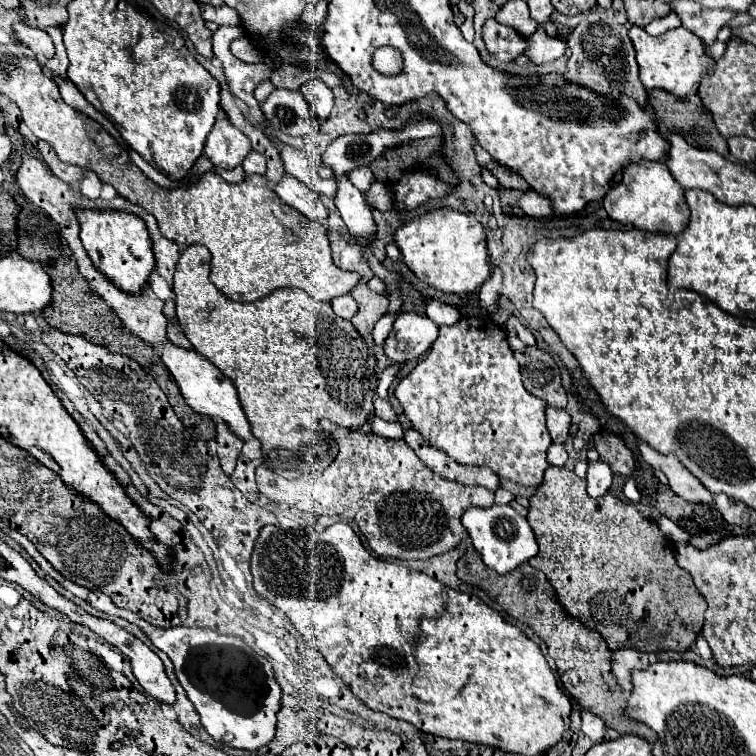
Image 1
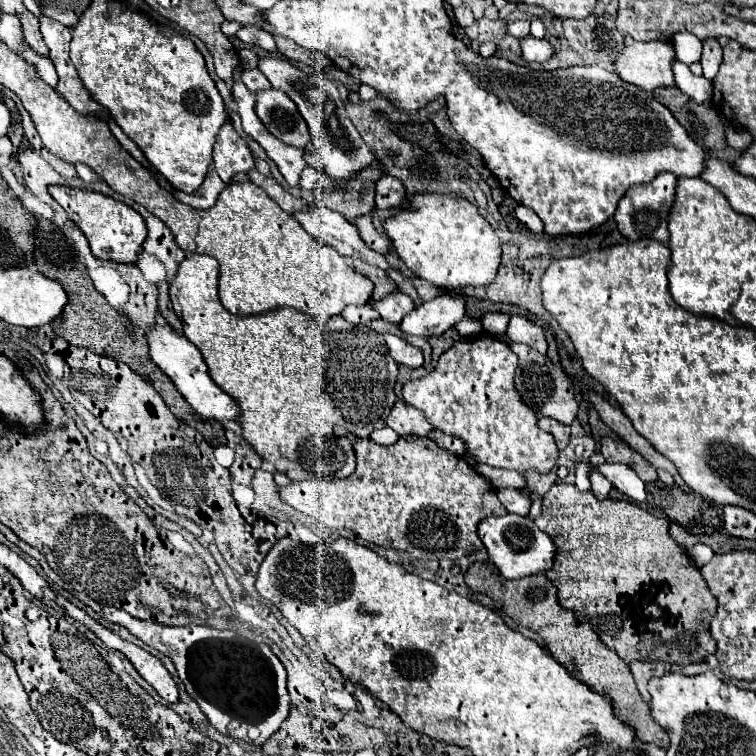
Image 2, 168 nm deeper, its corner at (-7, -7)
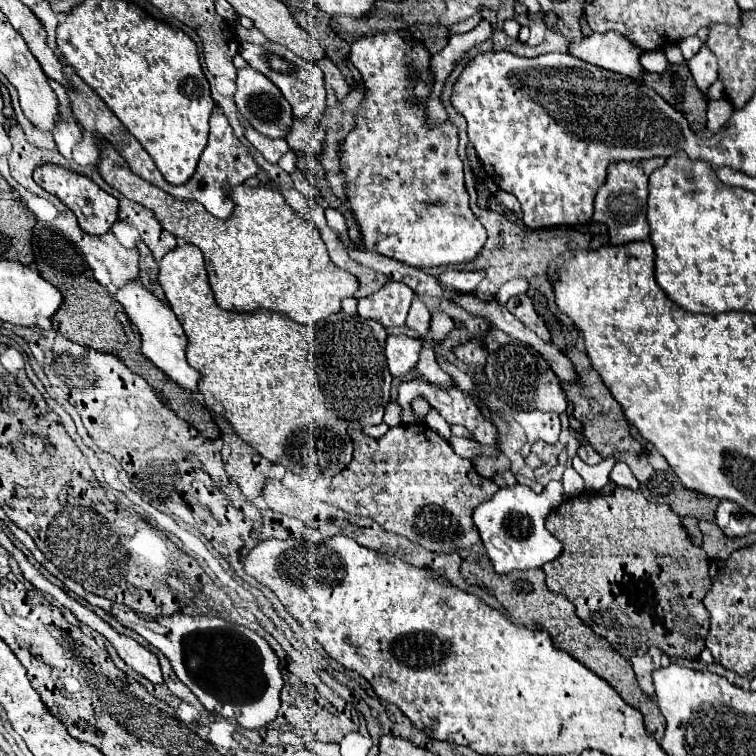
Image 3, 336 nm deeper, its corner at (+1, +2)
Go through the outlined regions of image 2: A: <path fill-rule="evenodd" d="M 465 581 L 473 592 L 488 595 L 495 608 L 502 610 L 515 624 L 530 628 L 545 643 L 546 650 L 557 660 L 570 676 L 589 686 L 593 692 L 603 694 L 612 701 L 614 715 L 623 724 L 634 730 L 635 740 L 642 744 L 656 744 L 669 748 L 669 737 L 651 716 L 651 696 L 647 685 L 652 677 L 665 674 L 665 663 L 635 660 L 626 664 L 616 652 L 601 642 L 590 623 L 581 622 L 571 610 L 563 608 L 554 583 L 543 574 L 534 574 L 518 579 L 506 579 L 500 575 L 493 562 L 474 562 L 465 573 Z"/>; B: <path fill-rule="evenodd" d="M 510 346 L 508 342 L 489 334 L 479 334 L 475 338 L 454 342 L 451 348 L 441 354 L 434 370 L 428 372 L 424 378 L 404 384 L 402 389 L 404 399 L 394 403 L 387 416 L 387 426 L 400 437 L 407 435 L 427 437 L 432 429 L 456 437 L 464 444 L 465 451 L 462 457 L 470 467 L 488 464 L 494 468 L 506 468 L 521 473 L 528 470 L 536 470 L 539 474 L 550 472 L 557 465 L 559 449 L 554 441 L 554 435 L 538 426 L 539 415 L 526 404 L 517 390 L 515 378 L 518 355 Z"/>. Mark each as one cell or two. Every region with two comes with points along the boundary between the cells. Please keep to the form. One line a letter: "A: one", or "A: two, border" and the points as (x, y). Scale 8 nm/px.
A: two, border (629, 664), (628, 667), (637, 690), (648, 703)
B: two, border (402, 401), (421, 411), (433, 428)

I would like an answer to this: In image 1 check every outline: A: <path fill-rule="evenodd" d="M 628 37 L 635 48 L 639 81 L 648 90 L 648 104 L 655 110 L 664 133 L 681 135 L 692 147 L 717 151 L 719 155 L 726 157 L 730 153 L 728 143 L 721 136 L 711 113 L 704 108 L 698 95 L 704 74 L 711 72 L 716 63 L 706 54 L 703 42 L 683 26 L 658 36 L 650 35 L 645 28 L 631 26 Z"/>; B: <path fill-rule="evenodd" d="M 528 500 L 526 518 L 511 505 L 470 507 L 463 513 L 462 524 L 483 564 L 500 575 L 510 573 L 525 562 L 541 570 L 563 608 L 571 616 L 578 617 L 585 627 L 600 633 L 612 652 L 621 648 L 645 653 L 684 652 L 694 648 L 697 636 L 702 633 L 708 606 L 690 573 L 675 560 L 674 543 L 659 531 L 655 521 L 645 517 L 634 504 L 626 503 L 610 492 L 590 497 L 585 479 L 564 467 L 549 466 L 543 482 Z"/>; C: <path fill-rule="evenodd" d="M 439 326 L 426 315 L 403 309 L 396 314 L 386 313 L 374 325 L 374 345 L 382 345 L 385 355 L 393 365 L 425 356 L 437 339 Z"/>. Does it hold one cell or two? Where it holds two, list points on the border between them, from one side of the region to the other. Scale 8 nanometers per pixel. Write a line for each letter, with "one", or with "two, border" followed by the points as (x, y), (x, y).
A: two, border (648, 90), (650, 88), (663, 88), (677, 96), (697, 93)
B: two, border (526, 518), (537, 544), (537, 551), (529, 561)
C: two, border (396, 314), (391, 330), (383, 341), (382, 346)

